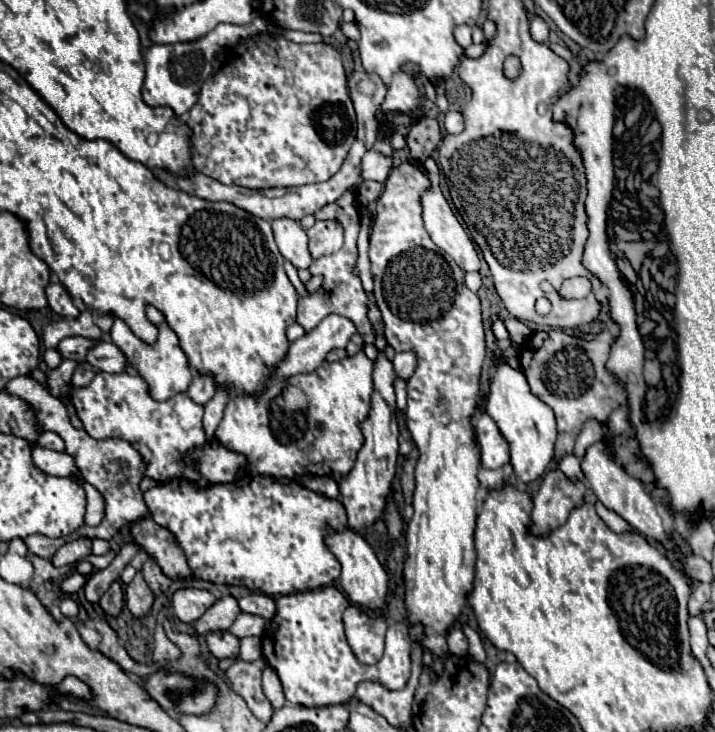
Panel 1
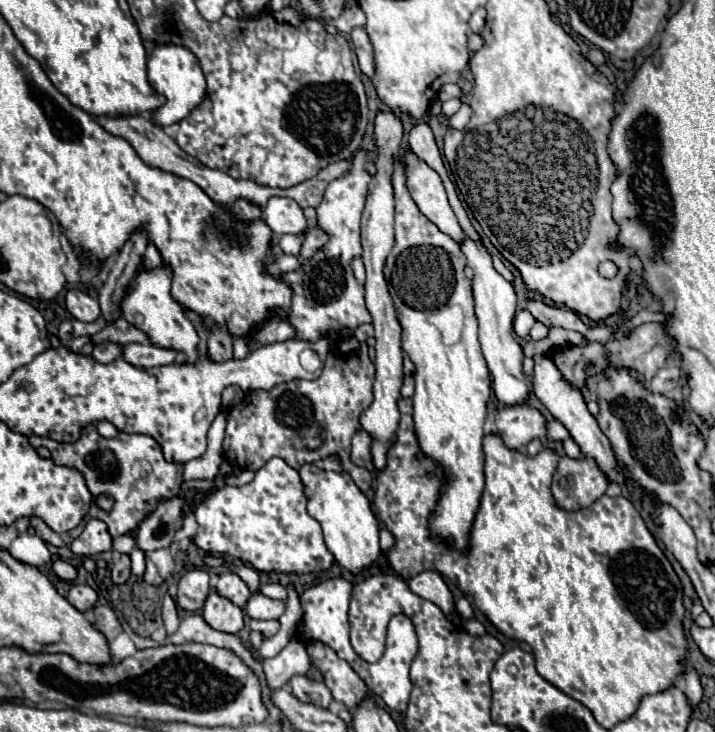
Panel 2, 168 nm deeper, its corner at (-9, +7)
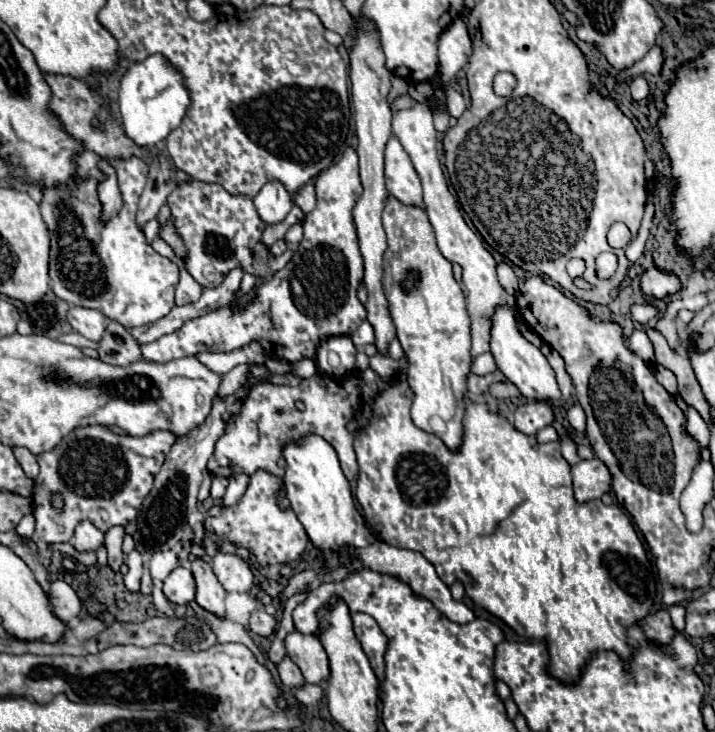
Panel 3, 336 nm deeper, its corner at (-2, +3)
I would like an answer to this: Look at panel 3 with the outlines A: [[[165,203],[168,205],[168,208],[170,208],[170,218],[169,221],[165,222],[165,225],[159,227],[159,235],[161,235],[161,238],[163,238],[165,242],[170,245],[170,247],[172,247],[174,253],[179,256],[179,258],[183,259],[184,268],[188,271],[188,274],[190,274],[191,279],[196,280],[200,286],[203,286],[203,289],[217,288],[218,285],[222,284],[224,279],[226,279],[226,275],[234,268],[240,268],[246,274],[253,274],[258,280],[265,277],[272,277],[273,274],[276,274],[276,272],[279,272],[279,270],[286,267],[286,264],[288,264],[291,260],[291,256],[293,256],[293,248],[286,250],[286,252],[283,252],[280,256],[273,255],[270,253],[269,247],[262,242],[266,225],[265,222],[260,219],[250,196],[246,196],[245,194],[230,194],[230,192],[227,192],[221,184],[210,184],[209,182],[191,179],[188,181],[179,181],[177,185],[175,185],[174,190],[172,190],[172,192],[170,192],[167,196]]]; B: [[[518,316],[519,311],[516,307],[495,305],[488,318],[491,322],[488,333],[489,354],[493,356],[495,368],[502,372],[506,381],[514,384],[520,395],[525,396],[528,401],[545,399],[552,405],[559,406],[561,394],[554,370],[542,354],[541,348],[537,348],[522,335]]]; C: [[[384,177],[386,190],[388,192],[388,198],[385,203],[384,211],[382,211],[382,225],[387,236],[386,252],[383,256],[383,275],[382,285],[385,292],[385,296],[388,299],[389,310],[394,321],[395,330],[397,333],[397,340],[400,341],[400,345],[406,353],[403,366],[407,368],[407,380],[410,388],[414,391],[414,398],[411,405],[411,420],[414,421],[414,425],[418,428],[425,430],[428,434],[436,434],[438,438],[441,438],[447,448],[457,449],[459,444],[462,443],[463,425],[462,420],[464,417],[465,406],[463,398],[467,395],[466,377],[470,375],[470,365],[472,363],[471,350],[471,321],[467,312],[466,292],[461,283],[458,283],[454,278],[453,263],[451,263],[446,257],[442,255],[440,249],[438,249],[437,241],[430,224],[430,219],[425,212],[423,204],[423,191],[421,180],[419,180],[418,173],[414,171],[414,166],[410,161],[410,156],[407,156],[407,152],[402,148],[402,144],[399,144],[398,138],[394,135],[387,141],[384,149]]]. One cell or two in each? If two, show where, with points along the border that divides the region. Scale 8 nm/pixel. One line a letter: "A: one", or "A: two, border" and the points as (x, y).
A: two, border (170, 220), (185, 249), (184, 258)
B: one
C: two, border (389, 195), (406, 204), (418, 205), (424, 208)

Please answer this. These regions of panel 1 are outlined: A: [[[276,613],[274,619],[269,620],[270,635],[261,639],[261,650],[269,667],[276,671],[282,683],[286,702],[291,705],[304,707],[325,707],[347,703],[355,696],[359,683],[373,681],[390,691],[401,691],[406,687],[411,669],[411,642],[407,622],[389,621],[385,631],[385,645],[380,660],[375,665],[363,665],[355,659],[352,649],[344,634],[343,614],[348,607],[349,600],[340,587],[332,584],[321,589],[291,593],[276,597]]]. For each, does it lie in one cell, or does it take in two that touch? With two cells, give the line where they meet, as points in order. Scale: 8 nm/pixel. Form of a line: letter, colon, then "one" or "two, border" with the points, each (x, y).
A: one

